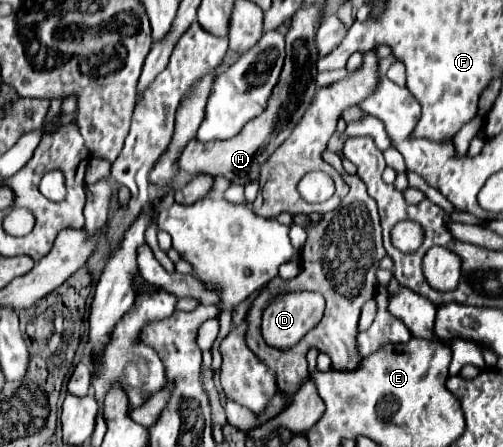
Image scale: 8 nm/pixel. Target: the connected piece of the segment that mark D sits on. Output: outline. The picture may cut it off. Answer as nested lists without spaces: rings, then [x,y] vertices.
[[[289,291],[275,295],[267,307],[263,309],[263,323],[261,323],[261,335],[267,345],[277,349],[293,347],[301,341],[305,333],[309,333],[323,317],[325,311],[325,299],[319,293],[313,291]]]

